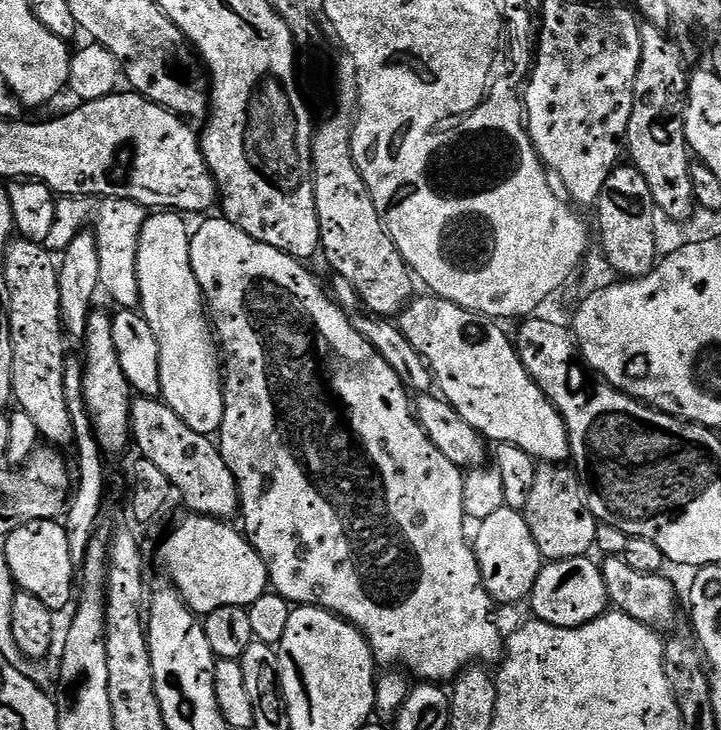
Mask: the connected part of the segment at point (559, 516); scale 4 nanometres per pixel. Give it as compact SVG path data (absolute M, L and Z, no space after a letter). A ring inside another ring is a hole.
M541 463L536 469L536 489L526 509L530 534L538 542L538 550L545 561L569 560L587 556L596 542L597 520L588 505L580 477L564 464Z

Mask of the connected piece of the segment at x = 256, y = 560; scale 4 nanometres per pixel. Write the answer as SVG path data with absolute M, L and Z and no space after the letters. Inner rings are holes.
M185 515L185 520L169 534L160 548L160 556L168 567L171 587L180 591L180 597L186 602L191 612L207 614L222 606L247 608L258 602L262 594L269 591L268 563L256 553L251 539L239 527L231 528L231 523L215 520L212 516Z

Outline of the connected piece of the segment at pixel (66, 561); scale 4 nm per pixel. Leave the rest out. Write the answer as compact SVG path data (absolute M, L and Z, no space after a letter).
M55 519L29 522L3 538L2 549L19 591L34 594L34 598L39 598L52 613L67 609L73 603L78 566L71 561L67 530L63 523Z

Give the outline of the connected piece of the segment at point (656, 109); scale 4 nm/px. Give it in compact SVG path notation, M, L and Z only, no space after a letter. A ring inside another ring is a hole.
M644 22L639 25L640 30L640 65L638 78L634 78L634 106L630 110L630 126L626 152L632 155L631 163L646 178L646 186L650 186L652 201L657 209L664 212L672 220L688 220L692 211L697 211L698 201L692 189L692 179L688 173L690 167L690 149L688 139L684 133L684 106L688 102L689 69L684 69L684 52L668 40L665 29Z

